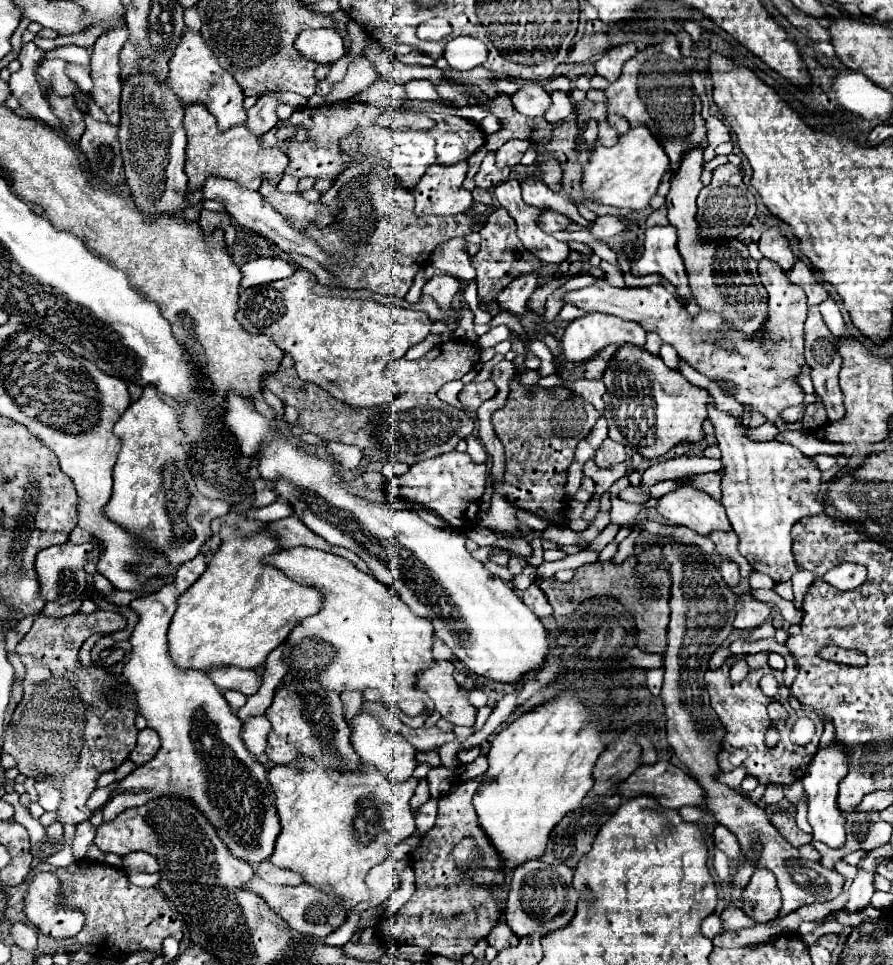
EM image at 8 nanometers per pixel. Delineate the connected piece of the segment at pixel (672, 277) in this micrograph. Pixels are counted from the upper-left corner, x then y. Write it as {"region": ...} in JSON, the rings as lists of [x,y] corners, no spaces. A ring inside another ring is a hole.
{"region":[[[655,226],[645,232],[645,250],[637,262],[631,264],[631,272],[635,278],[643,276],[643,270],[655,270],[665,276],[675,288],[677,296],[691,302],[691,288],[687,280],[687,272],[683,266],[683,258],[677,250],[677,230],[669,226]]]}

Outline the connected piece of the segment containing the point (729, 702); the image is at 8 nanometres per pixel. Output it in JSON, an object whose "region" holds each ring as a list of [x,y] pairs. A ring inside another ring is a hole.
{"region":[[[753,654],[753,656],[745,658],[745,660],[749,664],[749,674],[747,674],[747,678],[743,682],[737,682],[737,684],[733,684],[731,678],[729,678],[729,670],[735,664],[733,656],[719,670],[705,672],[705,686],[707,686],[709,698],[711,698],[711,706],[717,712],[719,720],[725,724],[725,732],[727,732],[725,740],[721,740],[721,752],[717,754],[717,762],[719,762],[719,768],[723,772],[731,772],[731,770],[743,766],[747,770],[747,774],[753,776],[753,778],[757,778],[759,784],[763,784],[763,786],[769,786],[769,784],[787,786],[787,784],[795,782],[805,772],[805,768],[809,766],[809,760],[813,760],[813,756],[815,756],[815,752],[819,748],[819,740],[813,740],[811,744],[807,744],[803,748],[791,744],[791,740],[789,740],[789,728],[795,722],[797,712],[791,710],[791,706],[789,706],[787,688],[779,680],[779,684],[781,684],[781,704],[789,712],[789,718],[783,724],[781,720],[771,720],[769,718],[767,706],[771,704],[771,698],[767,698],[761,692],[761,688],[759,688],[761,670],[765,670],[765,674],[767,672],[771,674],[771,668],[767,664],[767,654]],[[769,724],[775,724],[775,728],[781,734],[781,742],[775,748],[767,748],[765,742],[763,742],[765,730],[767,730]]]}

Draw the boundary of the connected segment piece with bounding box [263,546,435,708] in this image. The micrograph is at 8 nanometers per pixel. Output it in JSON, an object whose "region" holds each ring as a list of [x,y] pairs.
{"region":[[[289,548],[269,554],[265,564],[279,568],[291,580],[313,586],[323,596],[321,612],[297,624],[285,640],[285,652],[313,652],[313,644],[329,648],[325,664],[317,668],[317,682],[331,692],[365,692],[369,688],[383,694],[383,702],[391,708],[415,690],[417,676],[435,664],[433,658],[433,626],[409,610],[409,606],[371,574],[357,570],[349,560],[317,548]]]}

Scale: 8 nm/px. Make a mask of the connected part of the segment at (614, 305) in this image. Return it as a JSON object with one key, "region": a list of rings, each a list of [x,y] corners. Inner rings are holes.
{"region":[[[763,258],[759,262],[761,284],[767,290],[767,320],[757,332],[757,336],[741,336],[737,328],[725,322],[717,312],[699,312],[691,316],[677,298],[667,292],[663,286],[655,284],[649,288],[615,288],[607,280],[599,280],[587,288],[569,292],[565,296],[567,304],[573,304],[585,312],[601,312],[619,316],[623,320],[637,322],[645,328],[645,332],[657,332],[663,342],[671,344],[679,358],[693,366],[697,372],[707,376],[709,380],[725,380],[735,386],[733,396],[739,404],[749,406],[753,412],[765,416],[769,424],[775,424],[783,430],[819,430],[829,418],[825,416],[805,416],[805,420],[797,424],[785,424],[779,412],[787,406],[797,406],[803,402],[805,392],[797,384],[797,376],[801,374],[803,360],[803,324],[807,320],[807,298],[801,286],[789,282],[787,272]]]}

